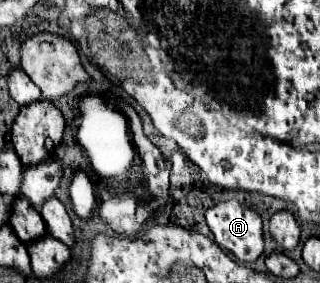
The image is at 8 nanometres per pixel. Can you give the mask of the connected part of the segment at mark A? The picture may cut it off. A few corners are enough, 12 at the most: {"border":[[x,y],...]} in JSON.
{"border":[[229,199],[207,209],[217,245],[239,261],[263,253],[253,207]]}

